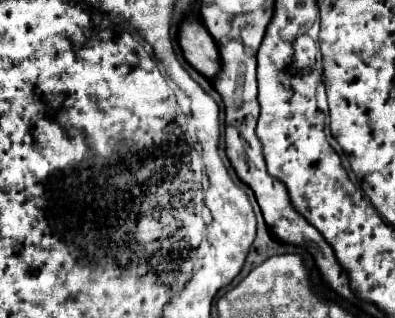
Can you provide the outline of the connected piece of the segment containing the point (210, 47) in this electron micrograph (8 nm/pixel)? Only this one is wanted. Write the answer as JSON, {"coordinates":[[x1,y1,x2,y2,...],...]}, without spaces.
{"coordinates":[[194,16,184,20,178,32,178,44,188,64,196,68,202,76,214,80,220,74,222,62,220,62,218,46,200,20,196,20]]}

